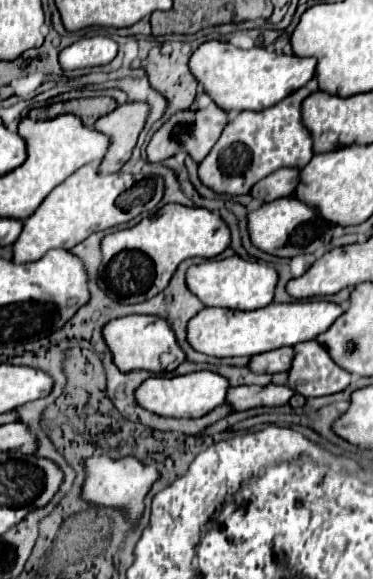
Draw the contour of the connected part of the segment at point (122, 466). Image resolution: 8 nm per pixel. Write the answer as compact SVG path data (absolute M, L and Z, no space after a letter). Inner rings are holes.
M89 458L85 460L85 470L87 470L87 480L83 484L83 498L89 502L95 502L99 506L117 506L125 508L129 516L139 518L143 512L143 498L149 492L151 484L159 478L157 470L153 466L143 466L137 458L121 458L121 460L111 460L111 458Z

